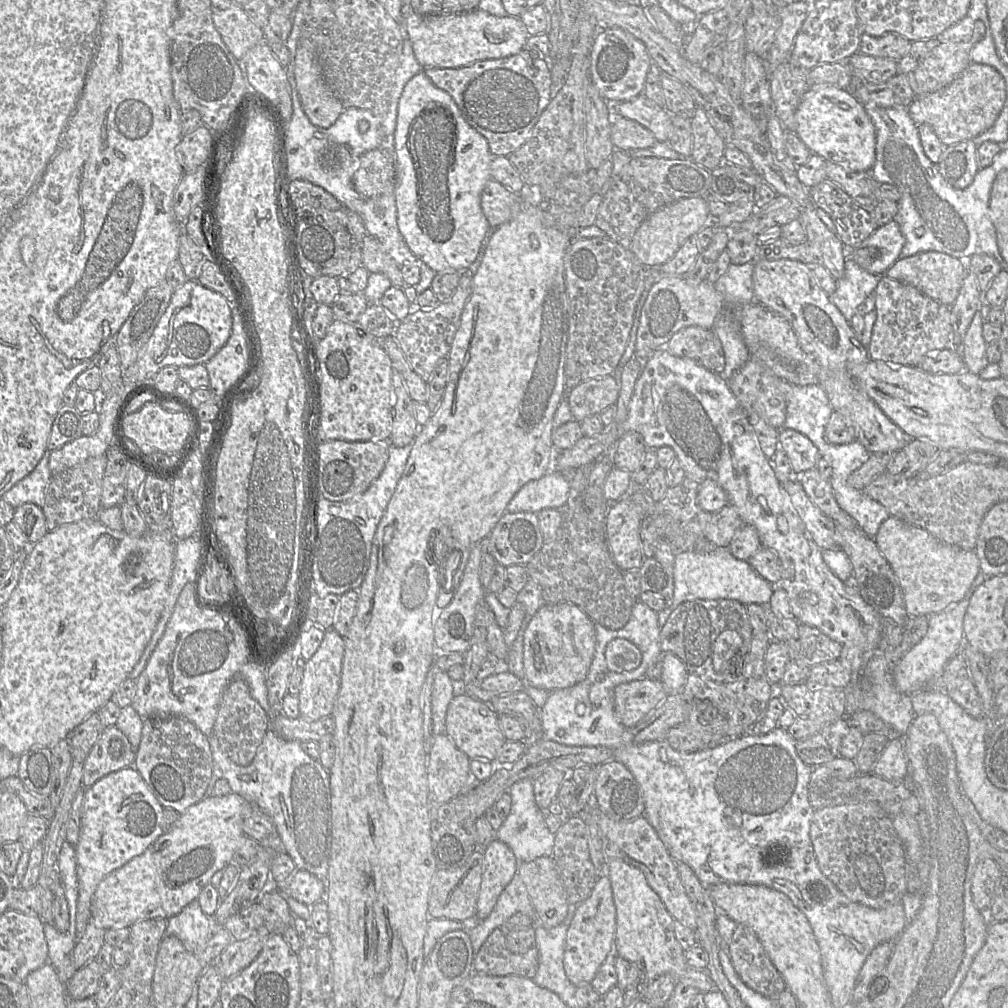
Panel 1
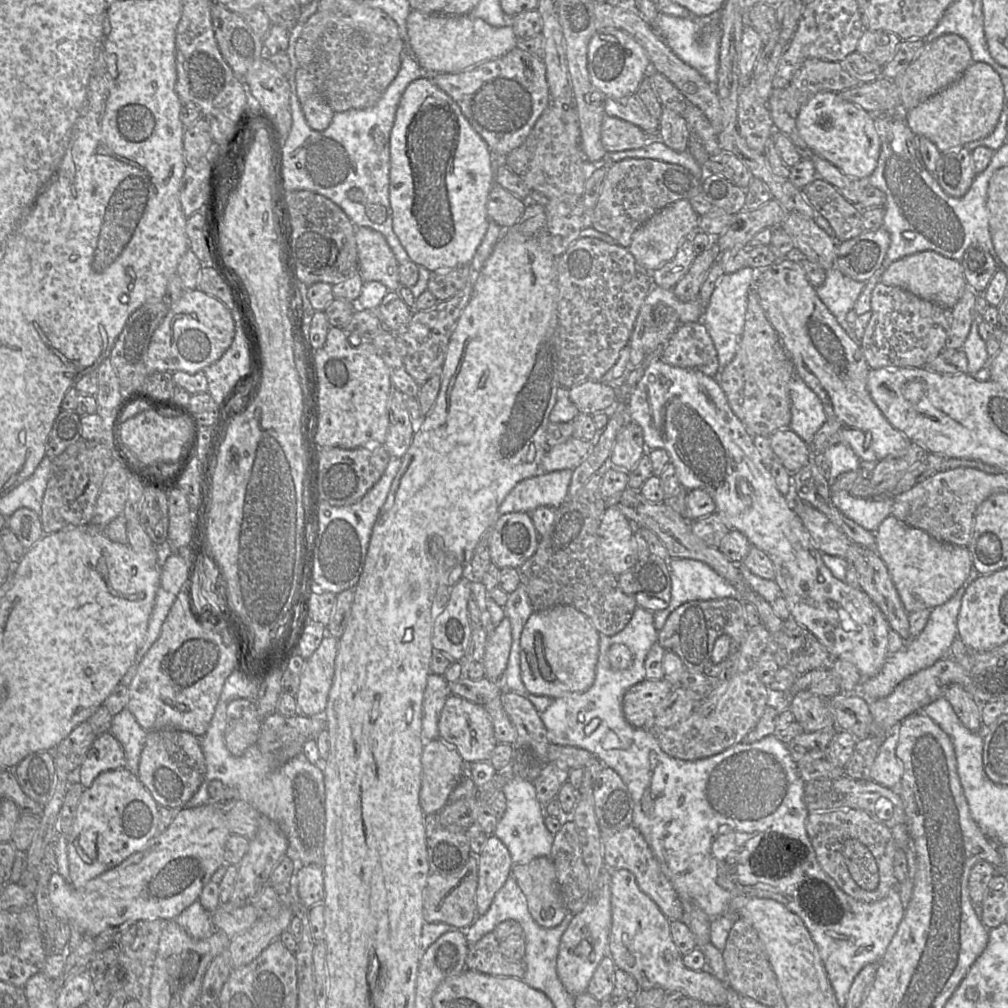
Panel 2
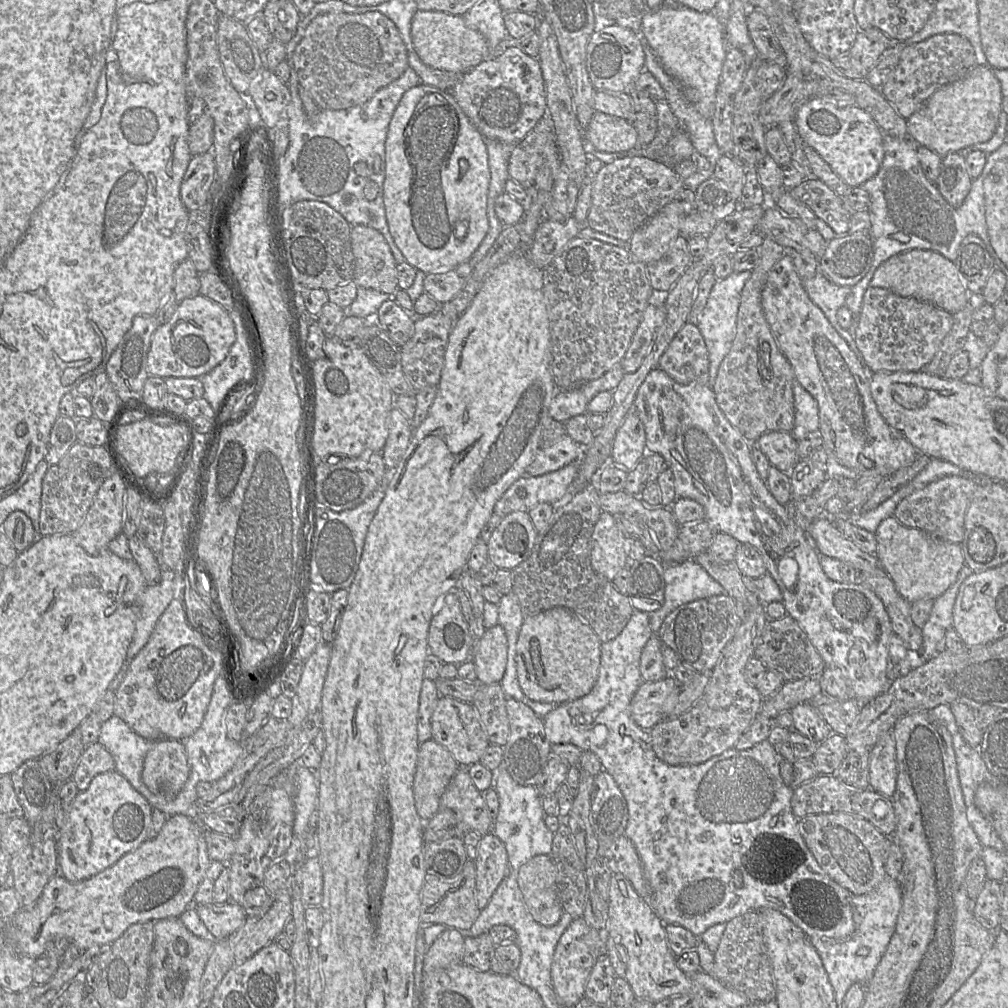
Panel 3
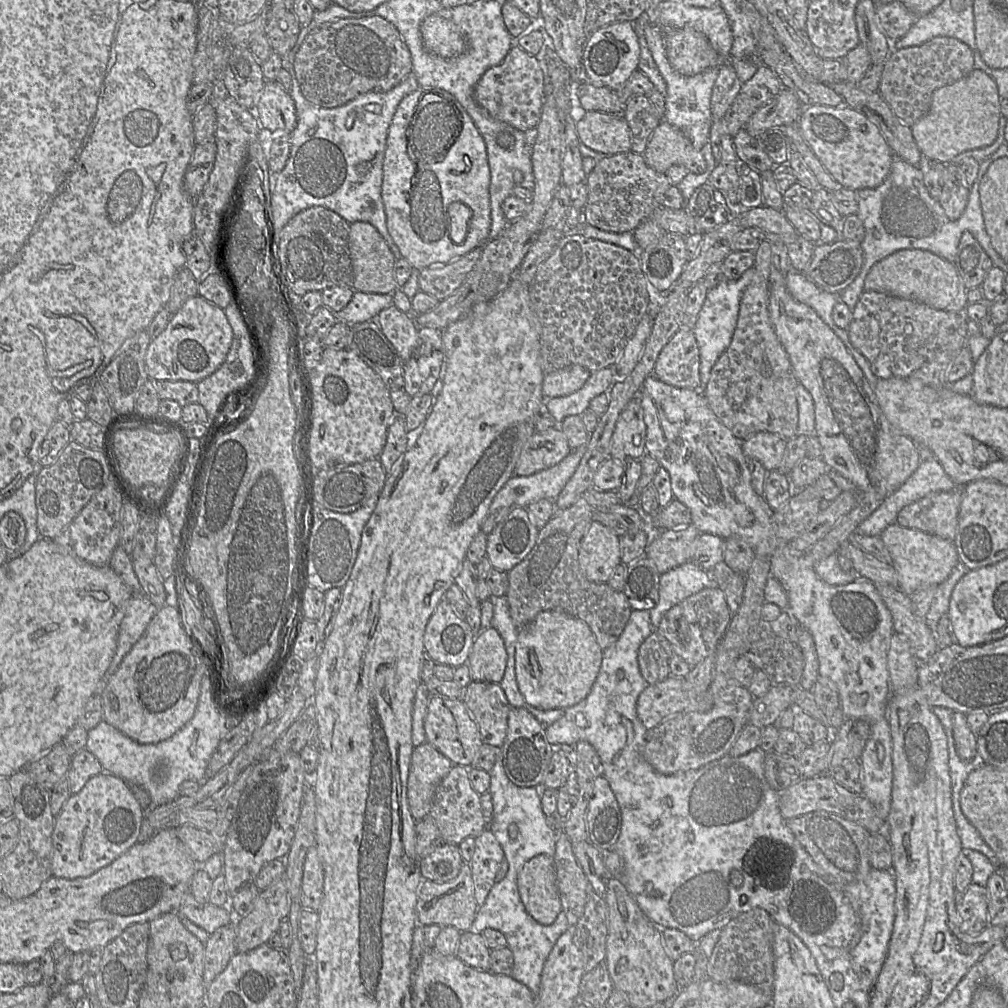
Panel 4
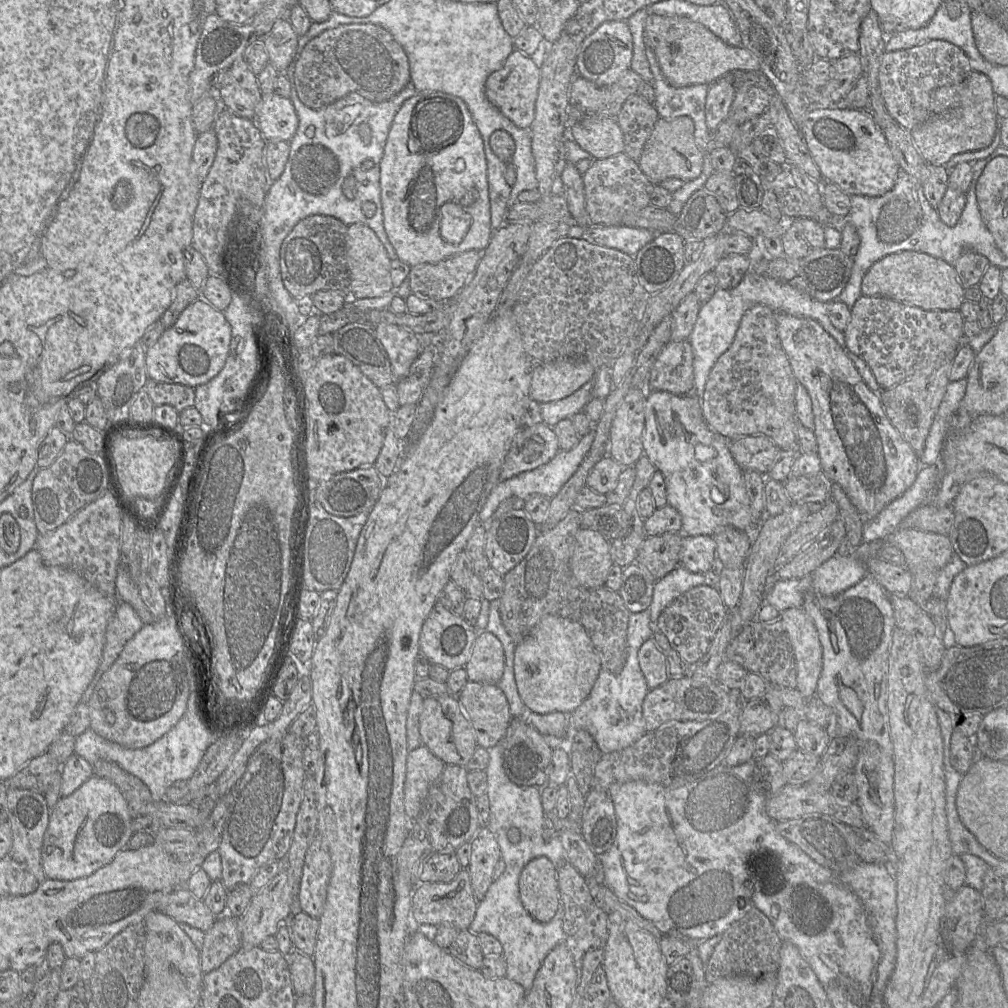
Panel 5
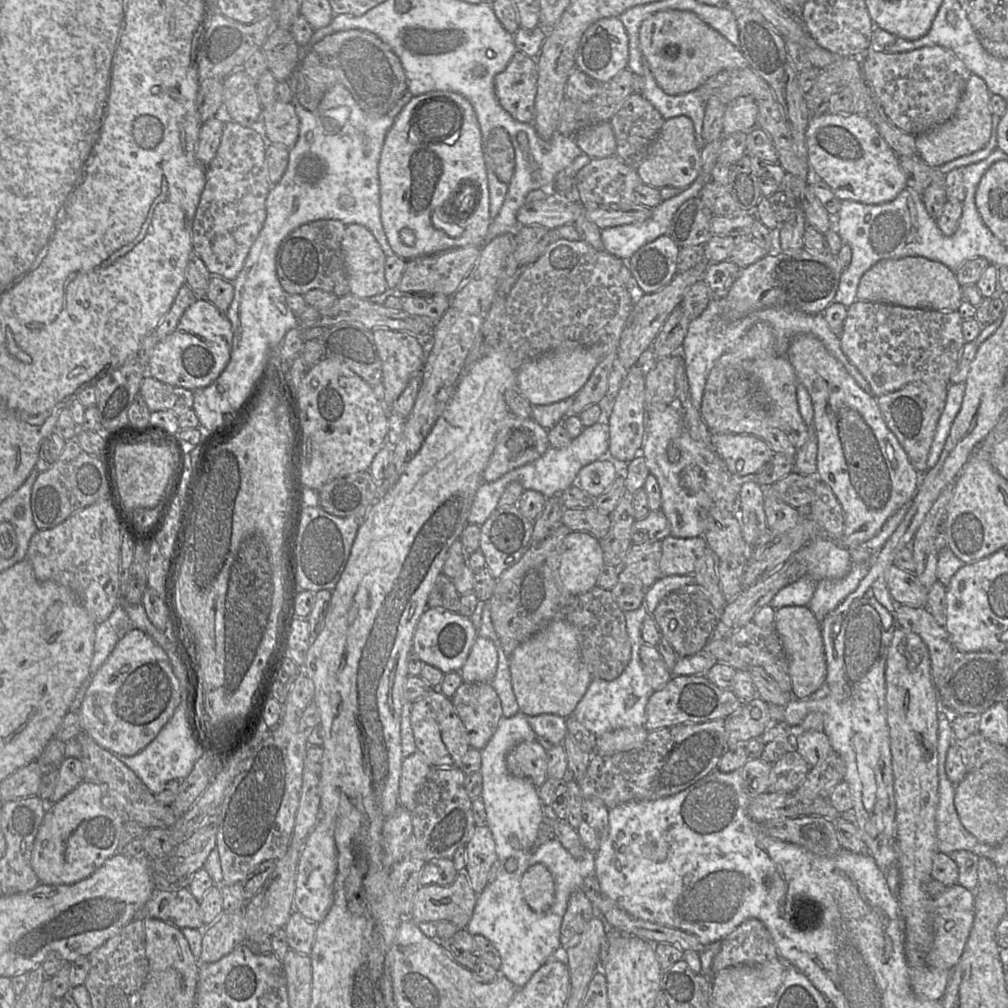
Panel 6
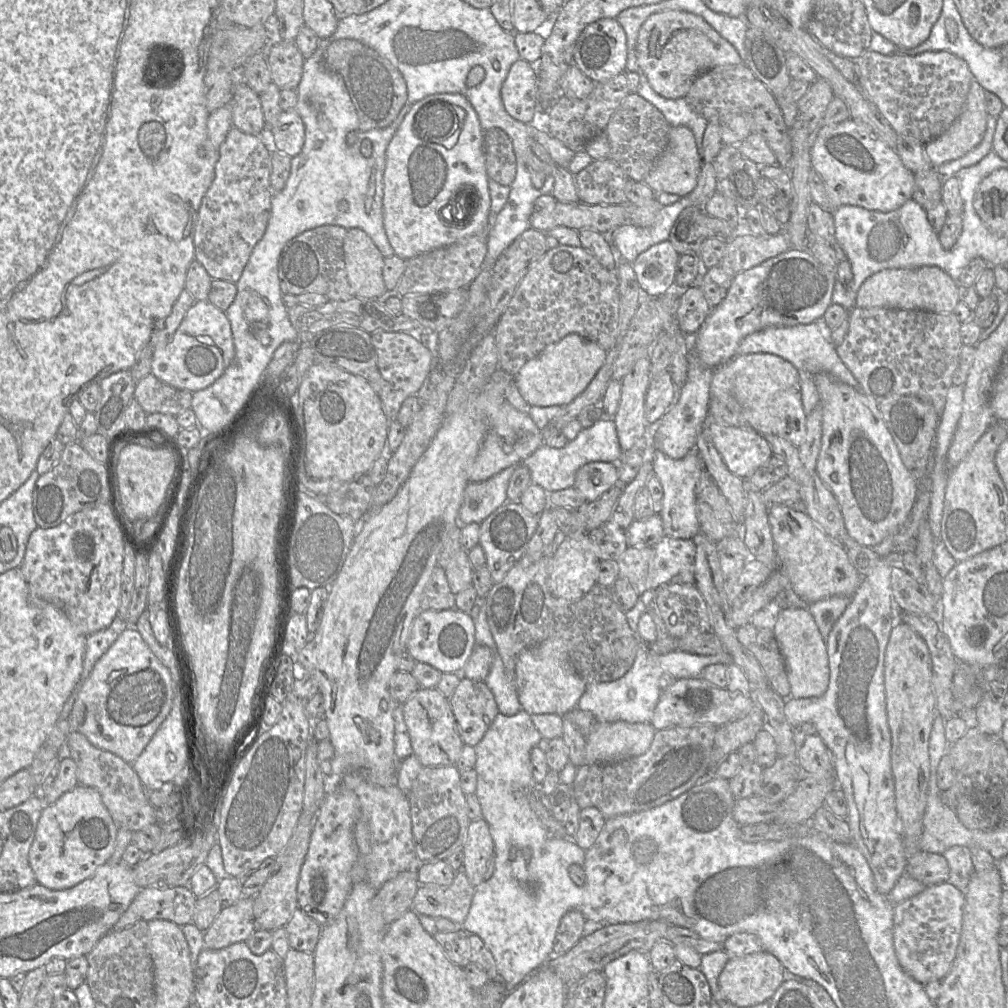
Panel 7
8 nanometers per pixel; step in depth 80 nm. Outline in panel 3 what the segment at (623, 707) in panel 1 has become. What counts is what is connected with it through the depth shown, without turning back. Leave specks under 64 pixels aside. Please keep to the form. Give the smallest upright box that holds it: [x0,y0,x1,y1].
[630,675,676,730]

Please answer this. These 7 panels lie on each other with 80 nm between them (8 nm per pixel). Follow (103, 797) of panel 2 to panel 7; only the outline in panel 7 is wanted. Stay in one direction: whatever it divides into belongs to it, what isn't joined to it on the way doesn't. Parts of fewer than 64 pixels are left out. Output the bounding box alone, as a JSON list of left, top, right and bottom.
[28,784,117,890]

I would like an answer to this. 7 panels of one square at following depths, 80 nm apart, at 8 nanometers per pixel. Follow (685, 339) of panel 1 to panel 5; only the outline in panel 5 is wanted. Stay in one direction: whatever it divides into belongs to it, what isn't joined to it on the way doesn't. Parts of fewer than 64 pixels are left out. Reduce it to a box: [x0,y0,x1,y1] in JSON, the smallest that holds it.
[648,339,693,395]

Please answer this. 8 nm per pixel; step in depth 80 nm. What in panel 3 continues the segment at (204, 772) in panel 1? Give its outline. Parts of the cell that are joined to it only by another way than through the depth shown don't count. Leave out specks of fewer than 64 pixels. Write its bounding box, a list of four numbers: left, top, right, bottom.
[142,739,189,798]

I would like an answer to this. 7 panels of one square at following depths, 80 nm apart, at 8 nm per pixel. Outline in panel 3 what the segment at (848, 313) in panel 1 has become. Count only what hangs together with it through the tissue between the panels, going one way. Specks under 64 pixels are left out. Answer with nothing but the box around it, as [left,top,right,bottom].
[802,273,868,369]

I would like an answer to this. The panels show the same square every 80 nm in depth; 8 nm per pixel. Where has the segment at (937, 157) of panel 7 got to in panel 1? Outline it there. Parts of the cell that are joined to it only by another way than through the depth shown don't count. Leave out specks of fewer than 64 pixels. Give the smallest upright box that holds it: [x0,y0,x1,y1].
[907,65,1006,146]

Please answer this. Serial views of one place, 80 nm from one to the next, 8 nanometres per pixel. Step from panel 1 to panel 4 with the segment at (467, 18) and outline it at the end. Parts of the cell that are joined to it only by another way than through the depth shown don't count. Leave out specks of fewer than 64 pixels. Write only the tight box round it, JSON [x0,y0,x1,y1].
[420,14,466,58]

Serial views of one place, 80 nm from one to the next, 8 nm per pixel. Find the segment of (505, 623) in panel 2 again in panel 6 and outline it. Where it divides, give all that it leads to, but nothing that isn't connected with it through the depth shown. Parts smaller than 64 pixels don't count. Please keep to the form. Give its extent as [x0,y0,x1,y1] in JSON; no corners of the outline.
[460,635,498,683]

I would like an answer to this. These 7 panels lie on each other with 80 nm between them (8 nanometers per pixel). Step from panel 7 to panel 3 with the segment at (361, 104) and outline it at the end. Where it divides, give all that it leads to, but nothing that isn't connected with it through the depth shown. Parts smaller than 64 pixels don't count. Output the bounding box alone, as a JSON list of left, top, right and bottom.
[293,11,409,110]

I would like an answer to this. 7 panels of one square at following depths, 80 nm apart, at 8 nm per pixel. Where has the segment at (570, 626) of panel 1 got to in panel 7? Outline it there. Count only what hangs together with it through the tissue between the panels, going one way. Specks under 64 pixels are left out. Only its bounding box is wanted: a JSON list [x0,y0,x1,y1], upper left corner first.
[515,639,587,716]

